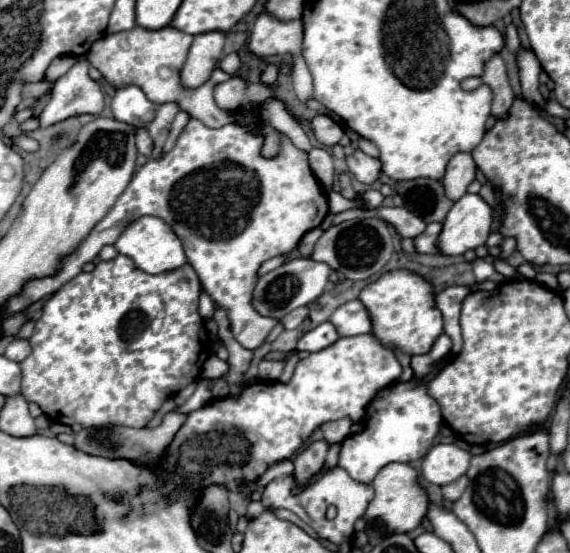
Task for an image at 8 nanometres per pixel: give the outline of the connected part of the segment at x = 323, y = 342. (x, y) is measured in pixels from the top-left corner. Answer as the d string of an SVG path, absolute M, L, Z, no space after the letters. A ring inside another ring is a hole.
M324 322L324 324L316 326L314 330L306 332L306 334L298 340L296 352L318 352L318 350L334 344L338 338L340 338L340 336L338 336L334 324Z

